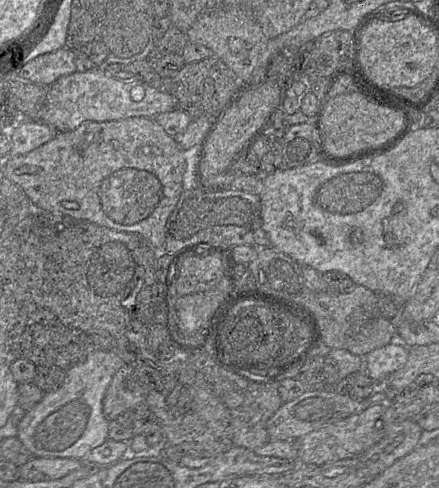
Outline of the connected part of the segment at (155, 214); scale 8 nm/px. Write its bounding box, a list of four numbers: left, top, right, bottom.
[2,117,187,251]

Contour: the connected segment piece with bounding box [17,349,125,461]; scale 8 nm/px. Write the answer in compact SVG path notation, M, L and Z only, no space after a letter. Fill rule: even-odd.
M92 349L83 363L66 372L65 380L57 390L46 392L33 408L26 411L18 424L17 438L32 457L80 461L108 439L108 421L102 411L103 398L114 374L123 365L125 363L114 353Z

